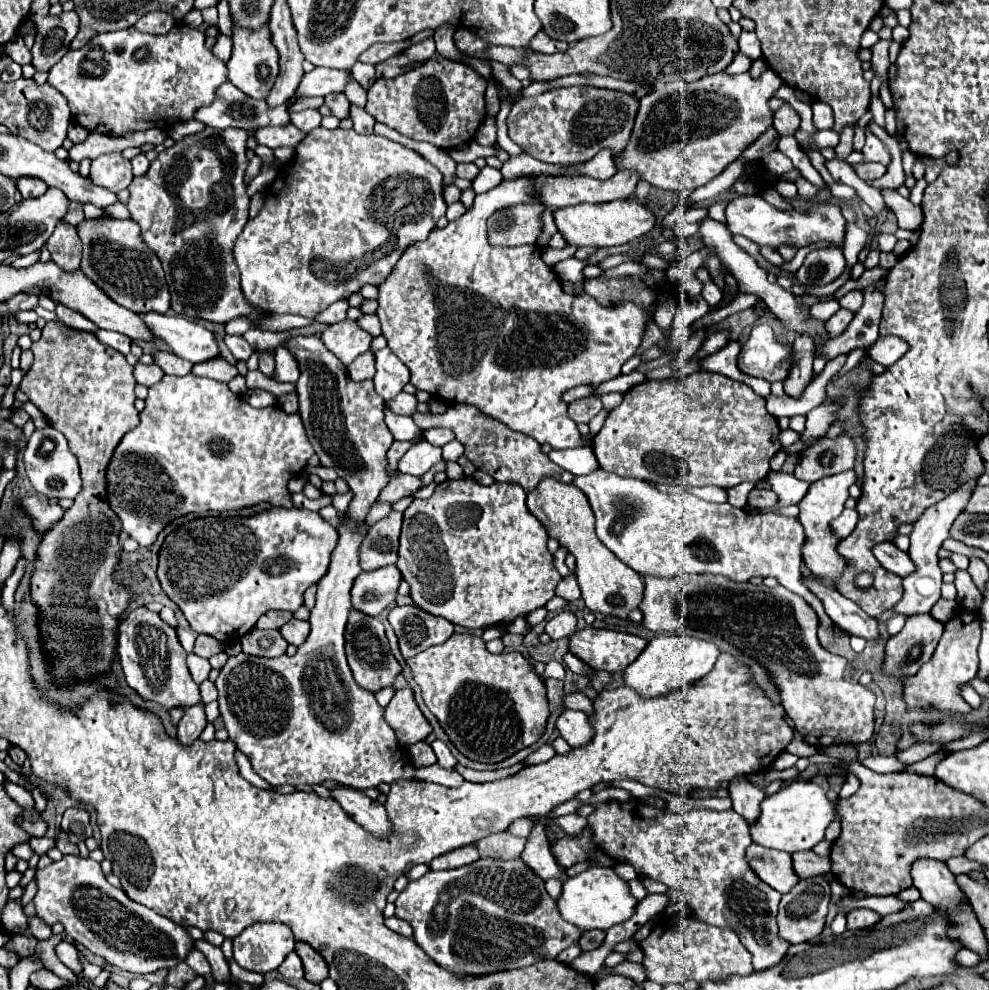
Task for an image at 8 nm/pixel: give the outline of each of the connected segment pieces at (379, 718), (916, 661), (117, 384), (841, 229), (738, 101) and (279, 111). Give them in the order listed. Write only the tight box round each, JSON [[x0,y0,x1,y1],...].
[[215,526,465,790],[885,614,945,676],[19,320,139,678],[725,194,845,248],[615,68,783,190],[195,82,289,130]]

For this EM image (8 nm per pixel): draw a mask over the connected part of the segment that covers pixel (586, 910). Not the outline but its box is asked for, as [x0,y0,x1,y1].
[557,866,637,930]

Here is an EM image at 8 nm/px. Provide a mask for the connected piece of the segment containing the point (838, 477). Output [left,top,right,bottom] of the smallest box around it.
[799,470,855,584]

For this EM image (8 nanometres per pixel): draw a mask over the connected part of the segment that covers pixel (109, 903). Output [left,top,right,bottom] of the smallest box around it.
[33,854,193,974]

